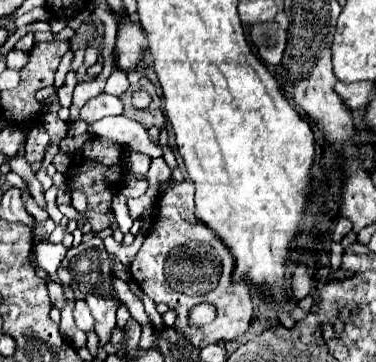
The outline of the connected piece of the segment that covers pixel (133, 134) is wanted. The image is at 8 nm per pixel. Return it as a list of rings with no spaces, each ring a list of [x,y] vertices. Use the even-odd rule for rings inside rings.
[[[107,116],[103,120],[97,120],[97,122],[89,124],[89,132],[95,136],[109,138],[129,150],[139,148],[141,152],[149,154],[151,158],[161,156],[161,148],[149,140],[145,126],[127,116]],[[135,142],[139,142],[139,144],[135,144]]]

